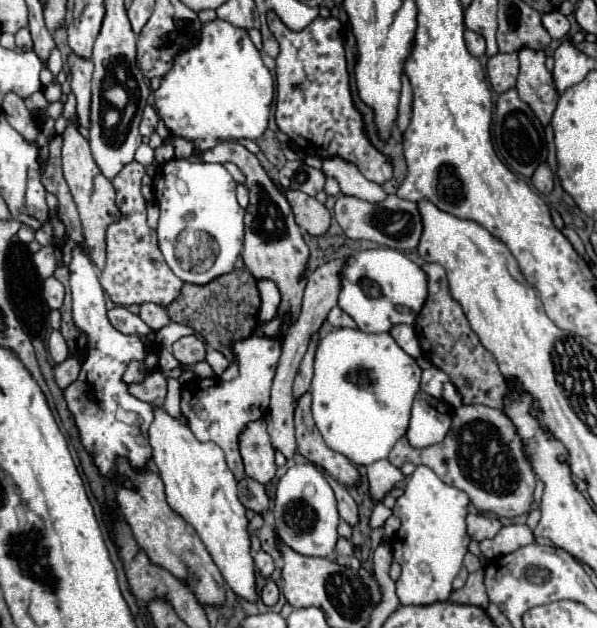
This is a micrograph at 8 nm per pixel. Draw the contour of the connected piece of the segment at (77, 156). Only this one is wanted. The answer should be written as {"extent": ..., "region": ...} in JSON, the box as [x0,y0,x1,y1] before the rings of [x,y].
{"extent":[62,123,120,269],"region":[[[70,123],[64,131],[64,145],[62,145],[62,167],[64,167],[64,179],[70,187],[70,193],[74,197],[74,203],[80,213],[86,245],[90,251],[92,263],[102,269],[106,261],[106,227],[120,217],[120,212],[114,203],[114,187],[112,183],[102,175],[98,165],[92,159],[88,141],[78,133],[76,125]]]}

